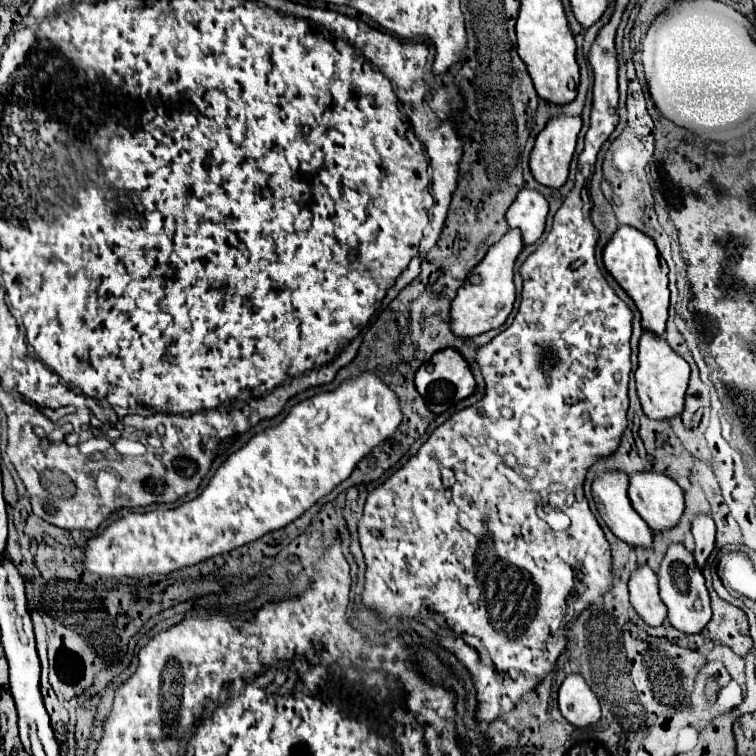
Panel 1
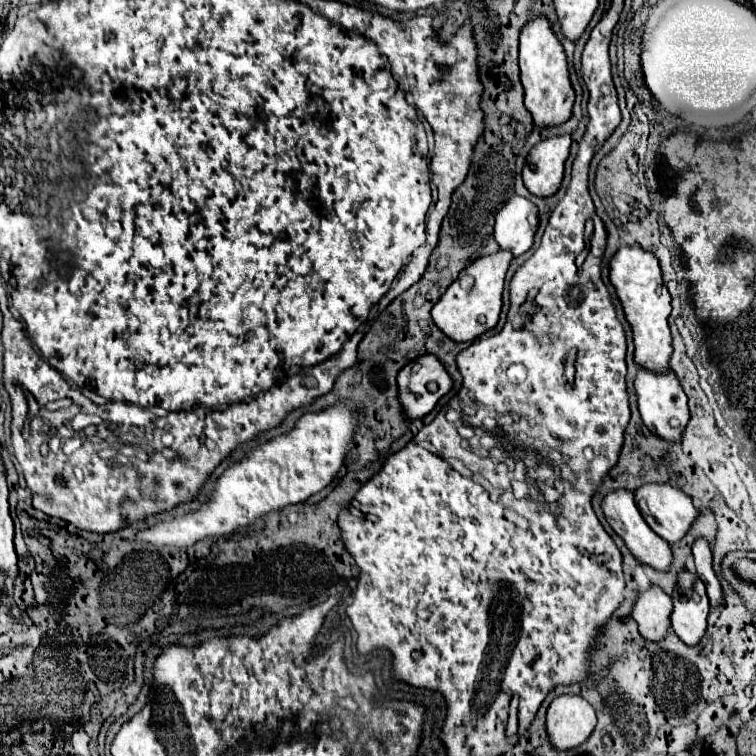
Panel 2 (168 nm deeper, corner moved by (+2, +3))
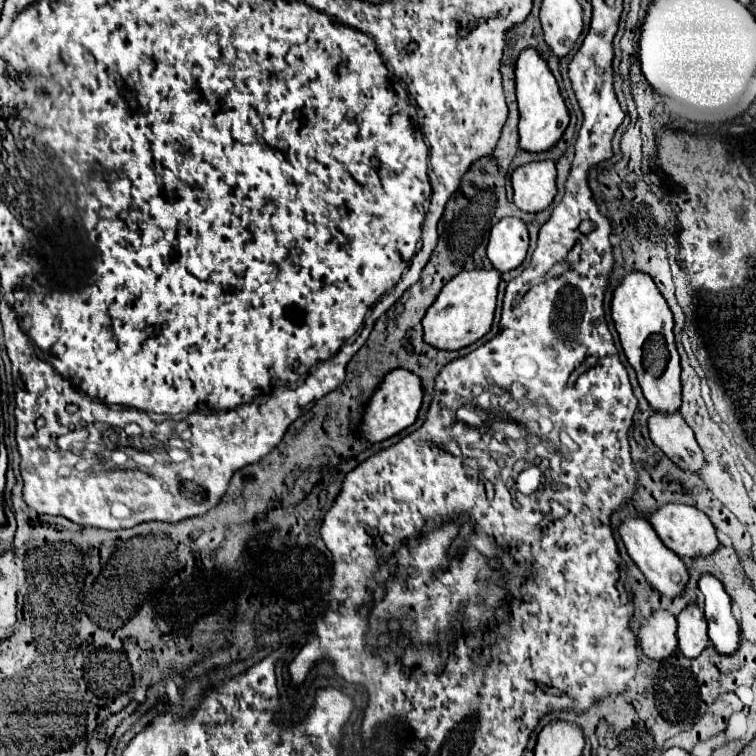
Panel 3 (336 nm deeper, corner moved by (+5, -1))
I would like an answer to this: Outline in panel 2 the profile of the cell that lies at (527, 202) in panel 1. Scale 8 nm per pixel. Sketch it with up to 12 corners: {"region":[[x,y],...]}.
{"region":[[513,196],[493,236],[517,258],[533,246],[537,206]]}

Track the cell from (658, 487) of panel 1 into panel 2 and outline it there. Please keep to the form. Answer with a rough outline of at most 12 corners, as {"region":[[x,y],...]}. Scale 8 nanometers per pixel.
{"region":[[669,484],[641,486],[635,502],[649,528],[679,542],[699,516]]}

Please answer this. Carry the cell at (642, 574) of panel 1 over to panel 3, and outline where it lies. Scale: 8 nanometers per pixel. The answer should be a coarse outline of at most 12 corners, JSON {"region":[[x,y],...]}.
{"region":[[666,610],[644,618],[640,648],[652,660],[678,650],[676,618]]}

